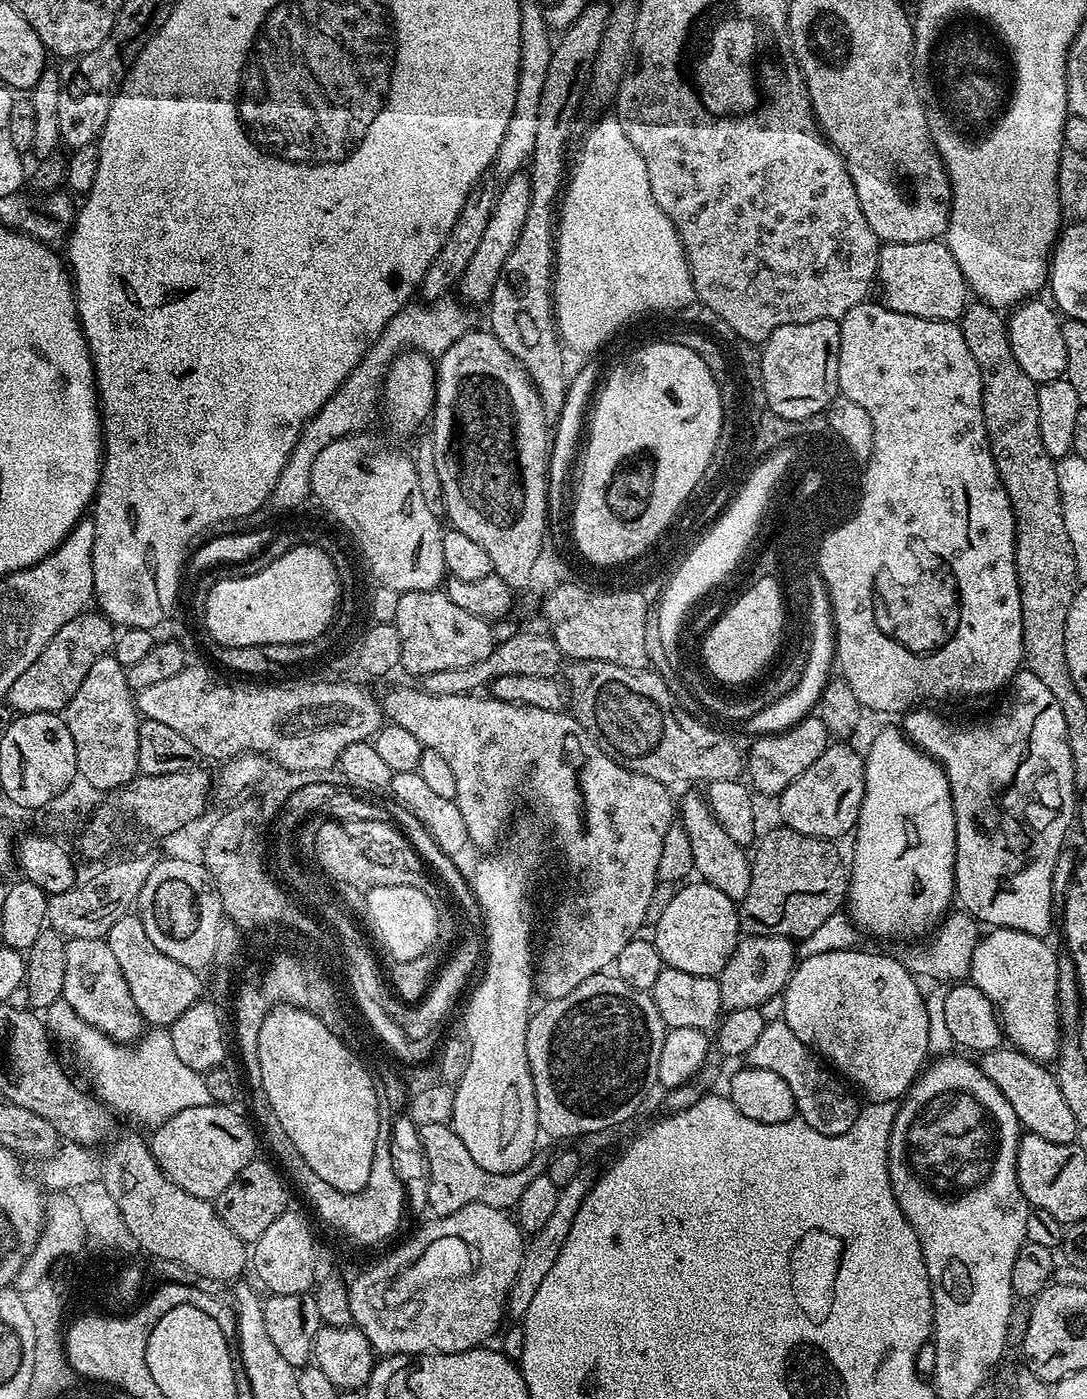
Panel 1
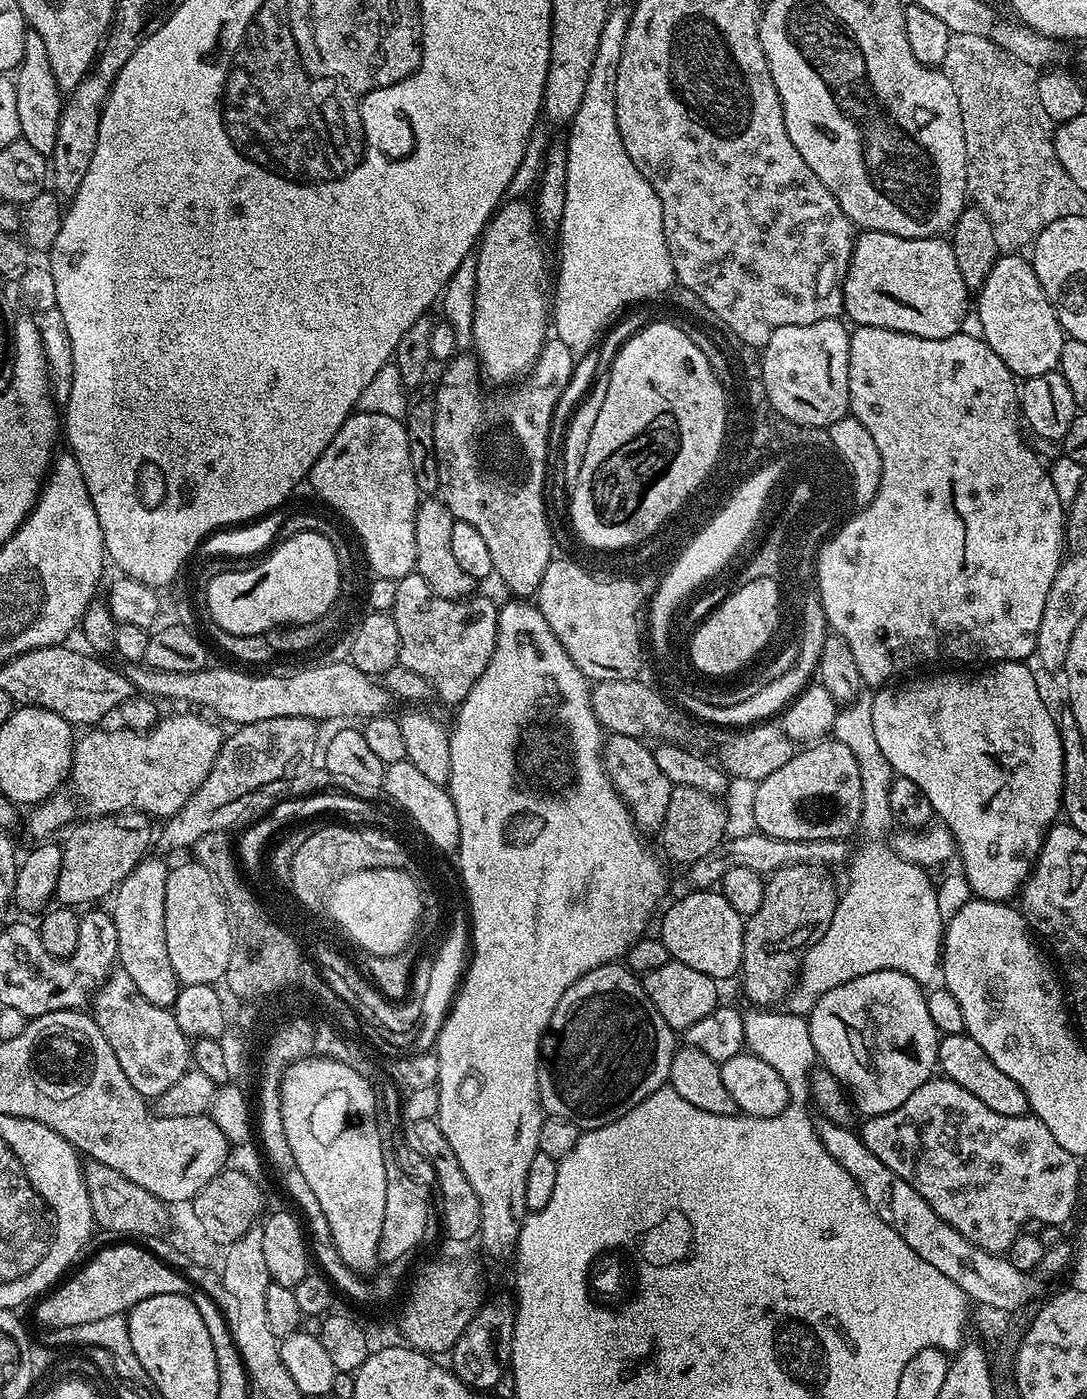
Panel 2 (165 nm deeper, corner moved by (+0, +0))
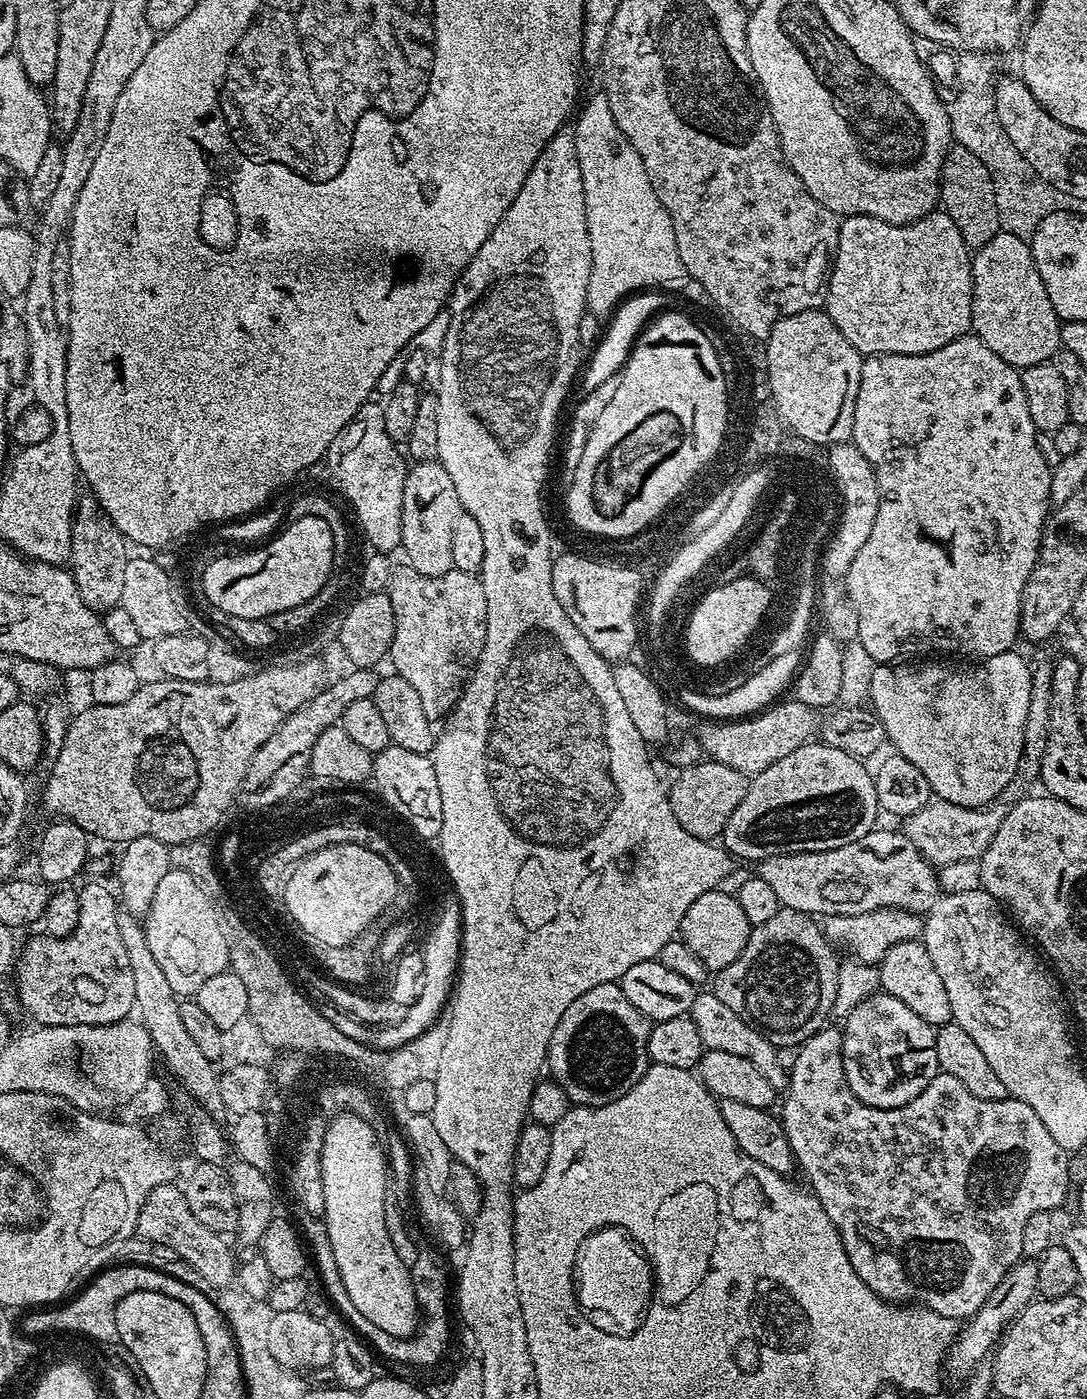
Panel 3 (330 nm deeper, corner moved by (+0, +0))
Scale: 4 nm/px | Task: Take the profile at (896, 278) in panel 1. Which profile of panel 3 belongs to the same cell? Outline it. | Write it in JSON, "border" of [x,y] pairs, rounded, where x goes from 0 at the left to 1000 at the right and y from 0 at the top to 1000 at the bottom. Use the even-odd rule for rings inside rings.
{"border":[[[858,150],[839,160],[820,160],[799,154],[776,155],[767,185],[760,198],[760,222],[767,233],[775,236],[775,242],[778,242],[778,244],[790,250],[795,256],[815,253],[852,253],[878,244],[882,240],[891,239],[894,237],[894,183],[889,173],[885,173],[885,167],[881,167],[881,162],[878,162],[878,156],[874,156],[868,150]]]}

